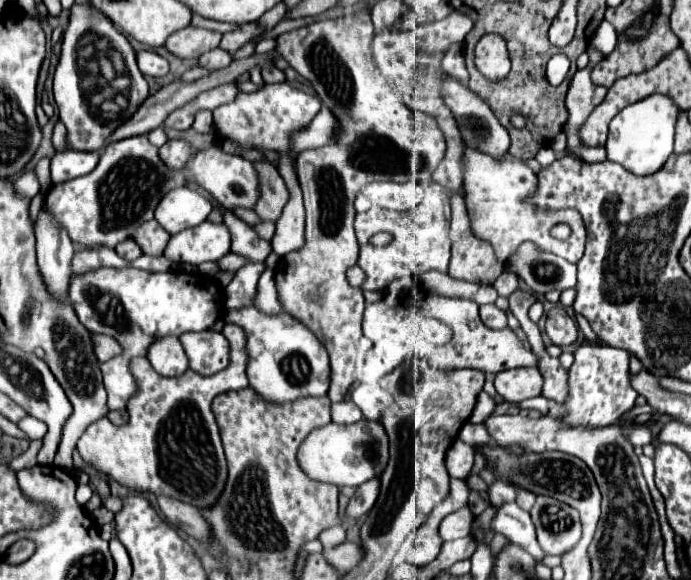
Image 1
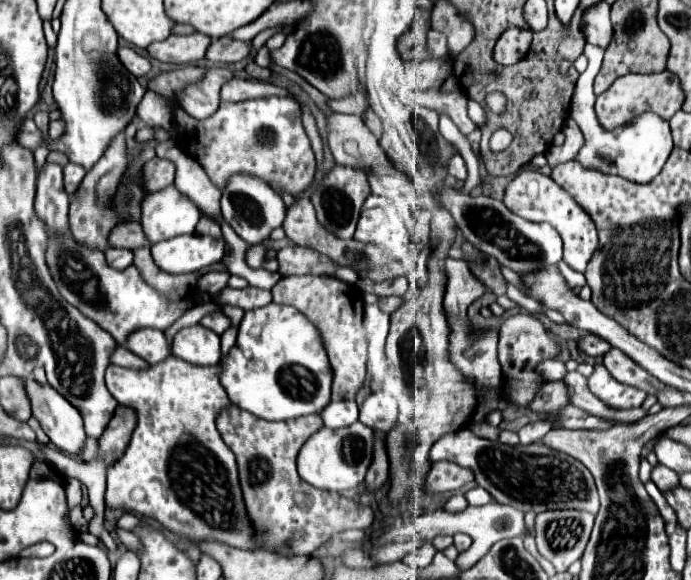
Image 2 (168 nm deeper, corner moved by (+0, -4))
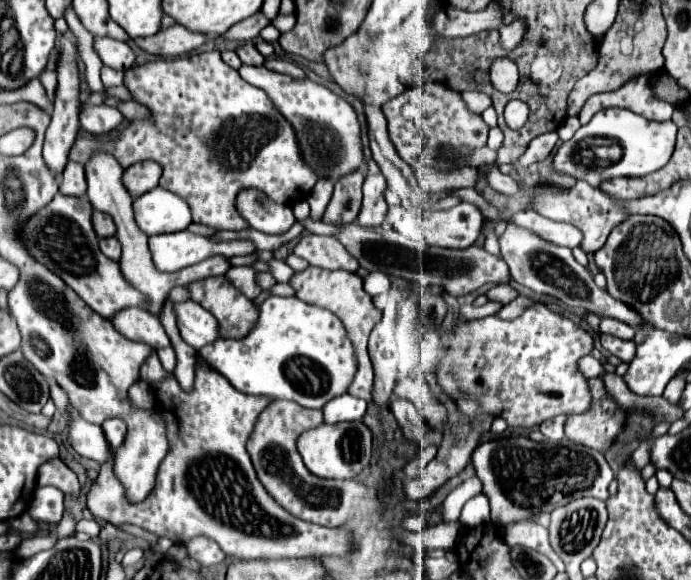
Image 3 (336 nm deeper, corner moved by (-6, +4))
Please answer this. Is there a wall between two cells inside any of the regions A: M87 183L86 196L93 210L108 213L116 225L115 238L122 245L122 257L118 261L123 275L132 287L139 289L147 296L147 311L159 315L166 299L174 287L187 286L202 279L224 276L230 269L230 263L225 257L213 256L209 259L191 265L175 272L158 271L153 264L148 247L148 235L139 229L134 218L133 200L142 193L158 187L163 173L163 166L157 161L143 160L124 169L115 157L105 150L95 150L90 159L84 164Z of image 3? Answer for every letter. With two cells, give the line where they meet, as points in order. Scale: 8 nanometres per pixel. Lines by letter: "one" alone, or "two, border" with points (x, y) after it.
A: two, border (124, 169), (121, 179), (122, 184), (133, 198)

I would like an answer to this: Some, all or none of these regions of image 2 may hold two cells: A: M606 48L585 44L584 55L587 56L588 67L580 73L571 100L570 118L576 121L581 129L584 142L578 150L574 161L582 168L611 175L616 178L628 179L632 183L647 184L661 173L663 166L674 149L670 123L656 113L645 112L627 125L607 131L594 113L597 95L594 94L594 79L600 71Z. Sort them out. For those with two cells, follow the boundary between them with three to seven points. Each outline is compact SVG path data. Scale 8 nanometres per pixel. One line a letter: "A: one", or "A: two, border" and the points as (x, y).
A: one

